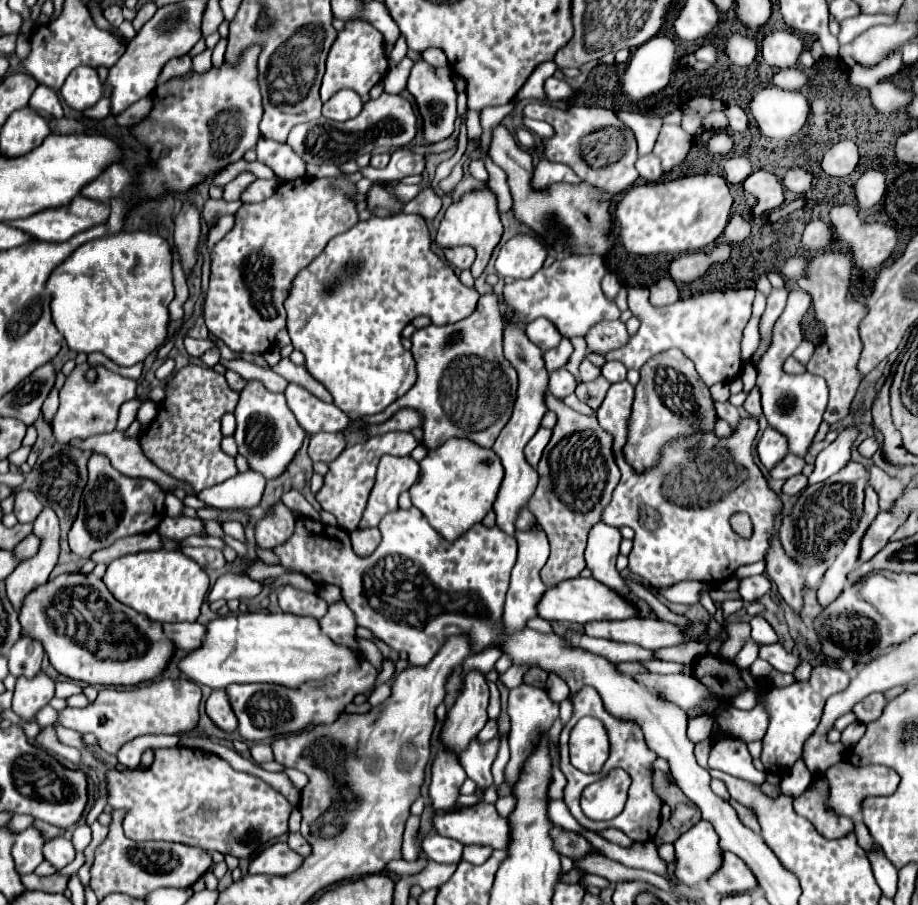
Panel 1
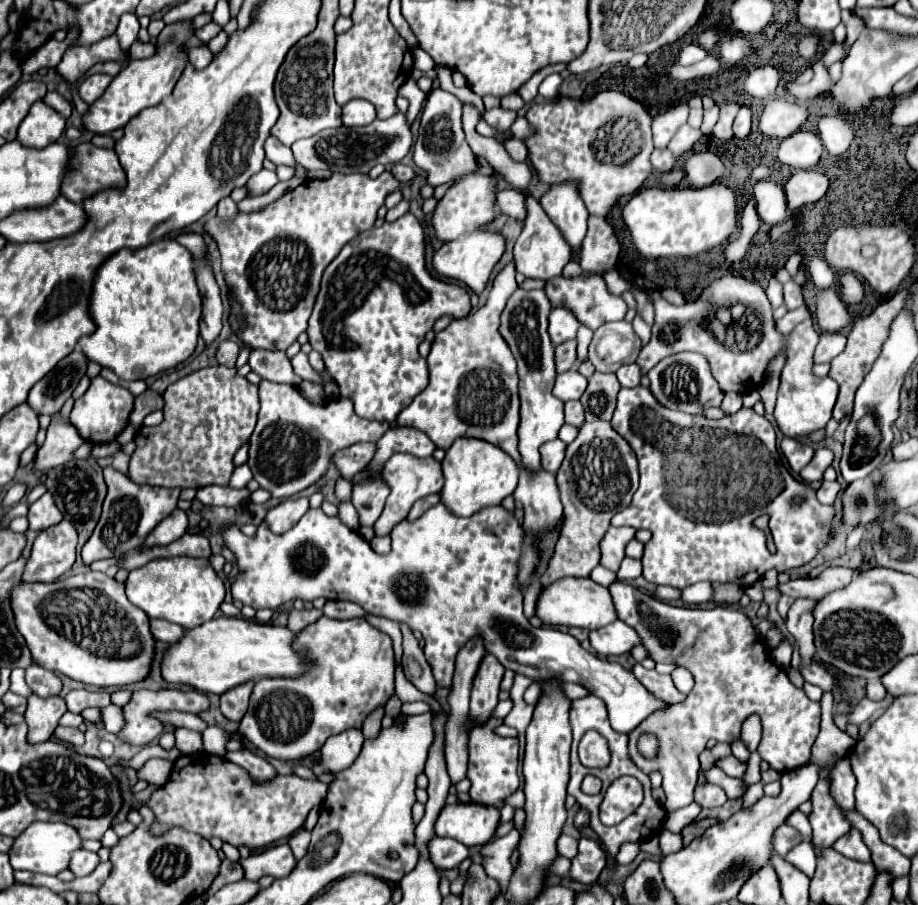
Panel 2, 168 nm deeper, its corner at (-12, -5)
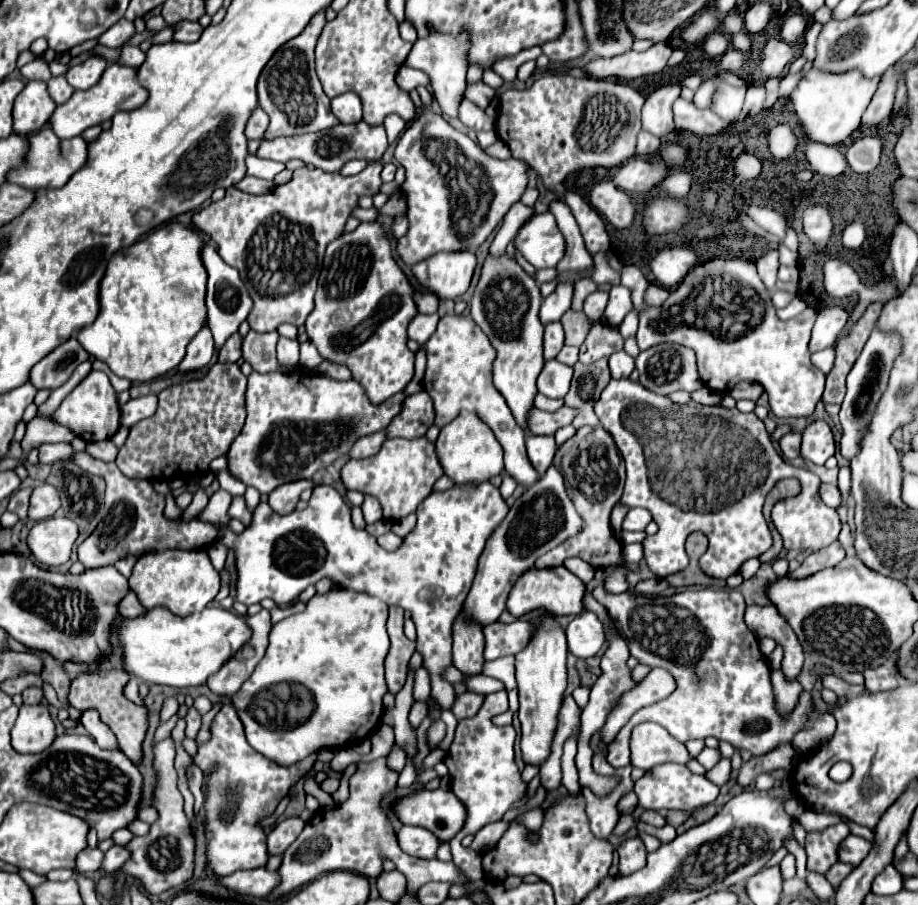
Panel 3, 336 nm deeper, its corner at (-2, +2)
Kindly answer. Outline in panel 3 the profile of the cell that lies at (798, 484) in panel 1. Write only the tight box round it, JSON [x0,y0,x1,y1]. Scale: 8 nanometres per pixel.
[819,484,843,508]

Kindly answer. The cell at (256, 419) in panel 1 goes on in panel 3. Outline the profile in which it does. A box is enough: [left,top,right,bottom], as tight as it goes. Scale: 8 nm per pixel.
[227,372,407,494]

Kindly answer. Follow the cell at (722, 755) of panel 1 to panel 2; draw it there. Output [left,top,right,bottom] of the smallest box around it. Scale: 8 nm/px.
[717,755,747,777]

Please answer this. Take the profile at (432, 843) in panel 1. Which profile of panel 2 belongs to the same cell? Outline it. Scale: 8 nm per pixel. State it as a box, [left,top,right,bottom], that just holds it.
[429,837,469,869]

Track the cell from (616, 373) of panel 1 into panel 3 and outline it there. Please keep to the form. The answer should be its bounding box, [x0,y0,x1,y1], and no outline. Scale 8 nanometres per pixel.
[609,350,635,378]

